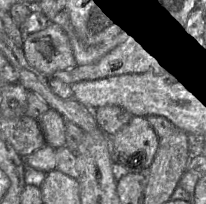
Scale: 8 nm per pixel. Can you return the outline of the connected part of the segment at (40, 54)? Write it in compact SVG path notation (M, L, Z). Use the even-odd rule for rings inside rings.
M52 21L45 29L26 34L22 48L29 65L48 78L53 77L58 71L77 66L67 33L59 24Z

